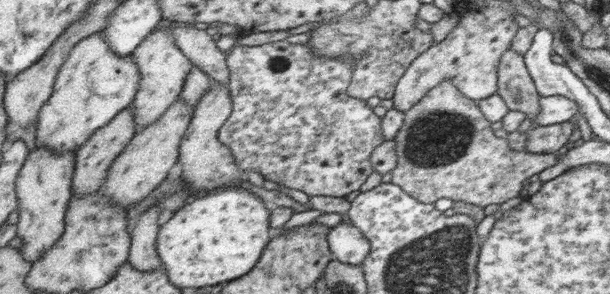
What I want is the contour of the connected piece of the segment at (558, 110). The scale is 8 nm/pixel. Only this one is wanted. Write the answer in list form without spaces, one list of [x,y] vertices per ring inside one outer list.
[[[562,95],[540,97],[539,113],[531,119],[537,126],[553,125],[568,122],[578,111],[578,105]]]

